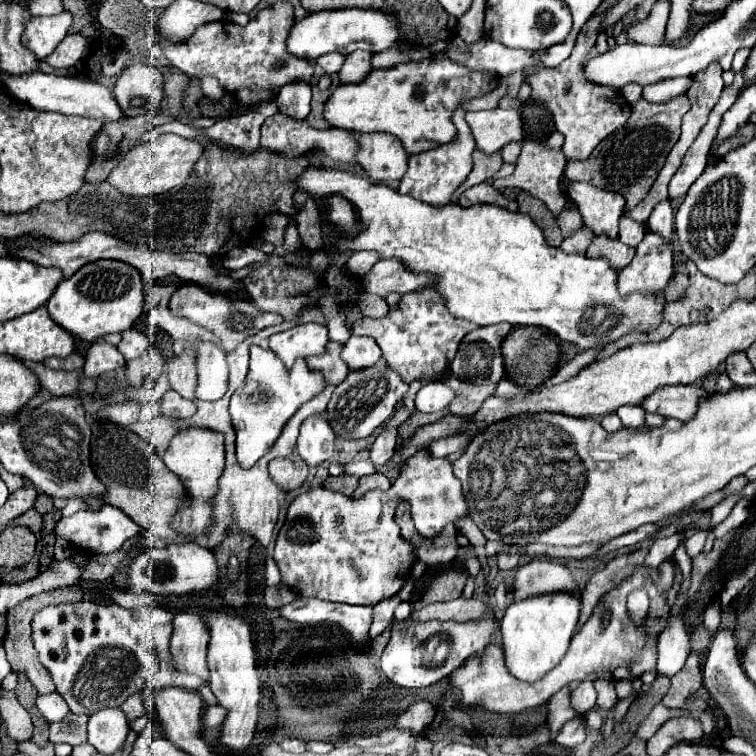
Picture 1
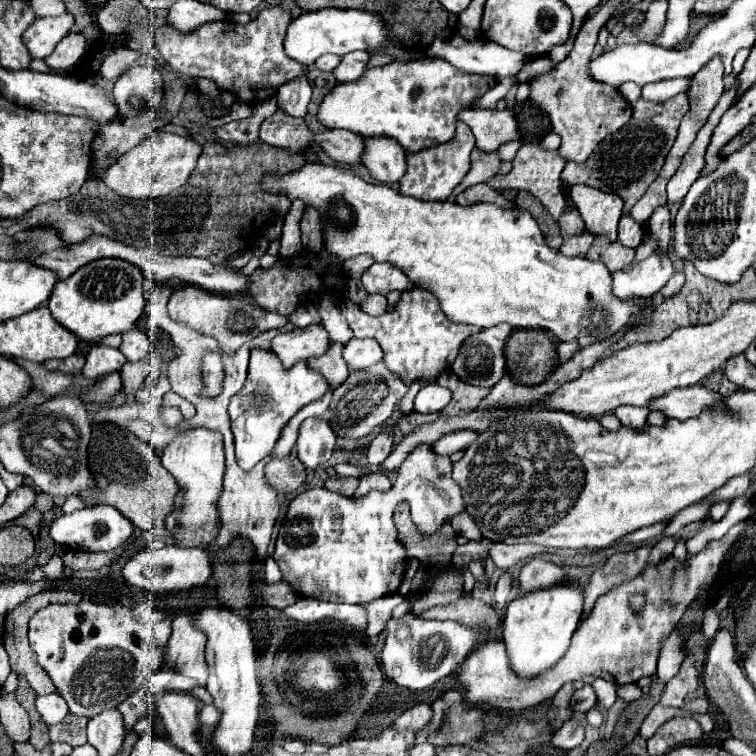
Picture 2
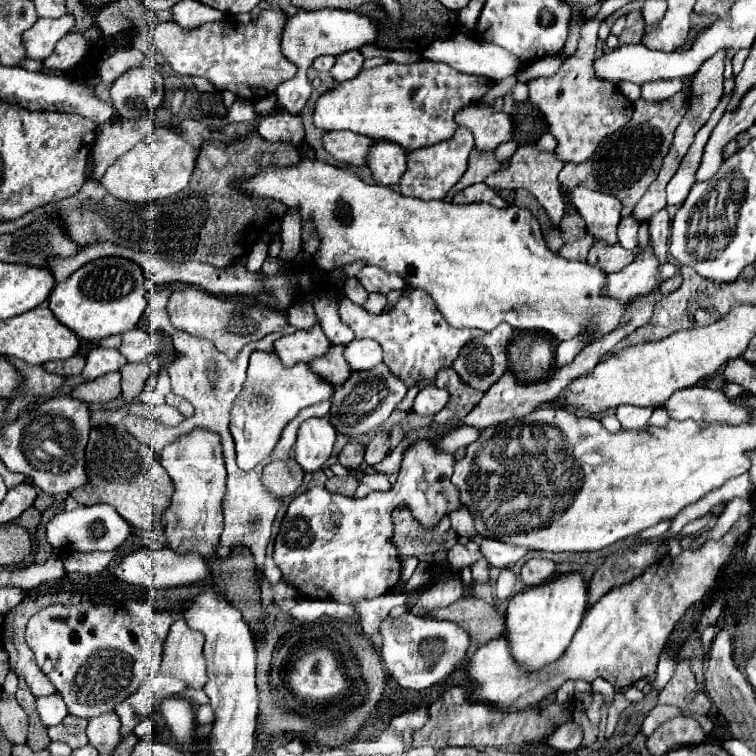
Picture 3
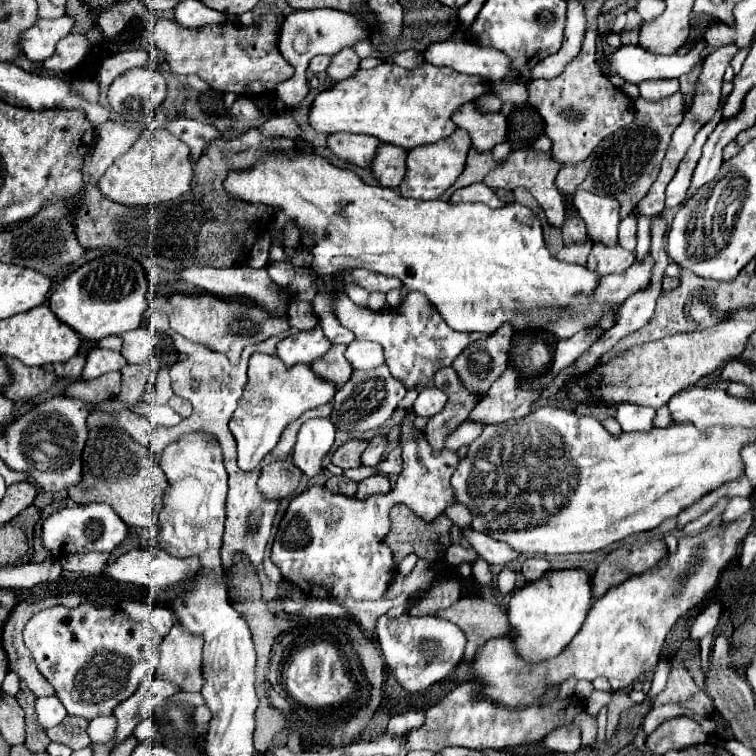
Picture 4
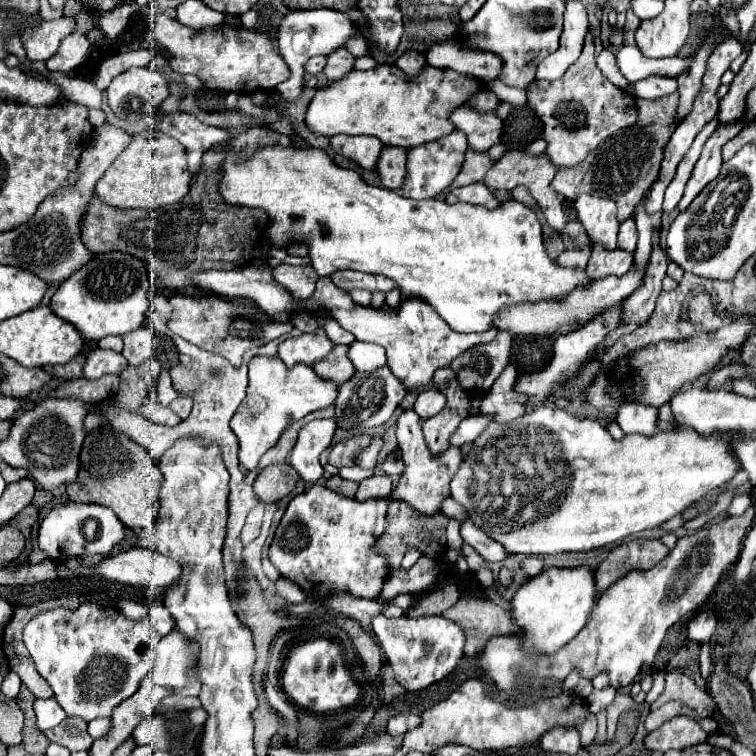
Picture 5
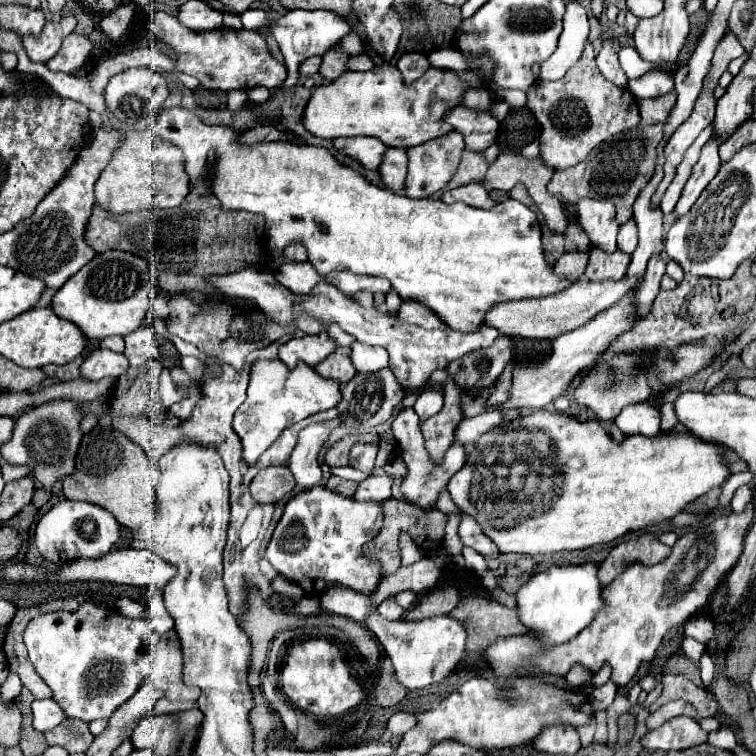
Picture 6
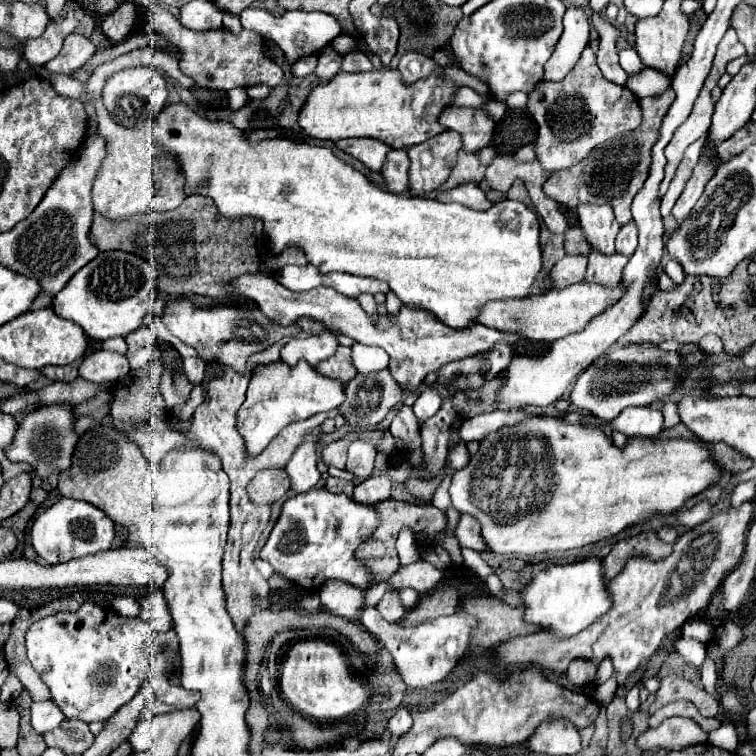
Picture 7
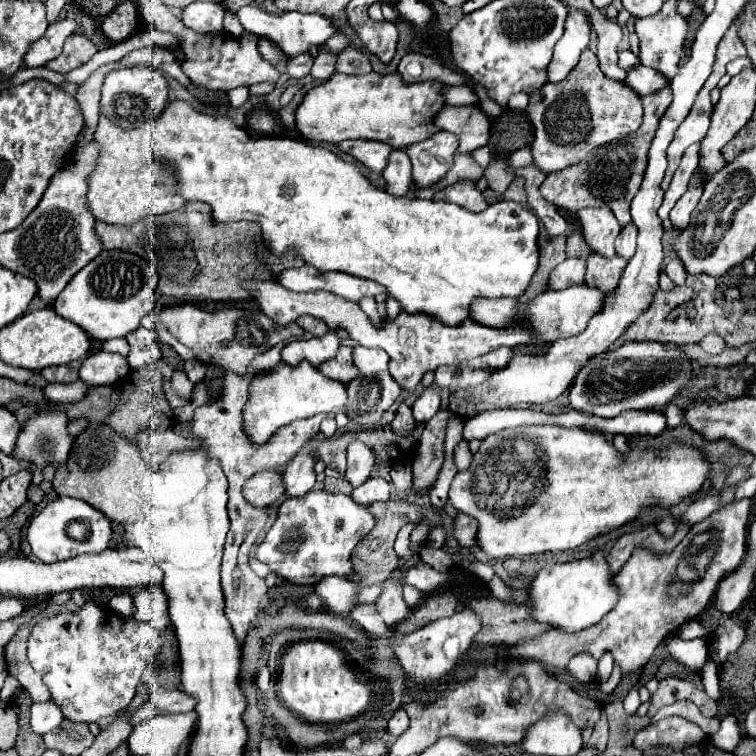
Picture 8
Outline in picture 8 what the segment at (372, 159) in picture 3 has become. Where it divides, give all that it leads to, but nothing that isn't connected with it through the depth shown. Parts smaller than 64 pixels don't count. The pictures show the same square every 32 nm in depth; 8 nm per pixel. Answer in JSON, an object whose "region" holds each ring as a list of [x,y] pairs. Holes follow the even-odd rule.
{"region":[[[394,150],[388,166],[382,172],[386,180],[386,192],[392,196],[406,196],[412,186],[412,166],[410,158],[406,156],[404,150]]]}

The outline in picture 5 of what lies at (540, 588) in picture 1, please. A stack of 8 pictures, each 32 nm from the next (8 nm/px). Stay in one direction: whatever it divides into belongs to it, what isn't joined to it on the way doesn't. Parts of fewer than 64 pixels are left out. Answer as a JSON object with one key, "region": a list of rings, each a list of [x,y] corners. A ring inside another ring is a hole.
{"region":[[[528,556],[528,558],[524,558],[524,560],[520,562],[520,568],[524,570],[524,574],[528,574],[528,576],[532,578],[532,576],[536,576],[536,574],[540,574],[540,572],[542,572],[544,562],[542,562],[542,560],[538,560],[538,558]]]}

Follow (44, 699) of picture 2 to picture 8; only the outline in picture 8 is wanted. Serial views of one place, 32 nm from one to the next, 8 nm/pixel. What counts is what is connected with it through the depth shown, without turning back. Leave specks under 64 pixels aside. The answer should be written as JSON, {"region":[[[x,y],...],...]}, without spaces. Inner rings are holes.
{"region":[[[42,702],[42,704],[32,704],[32,714],[30,714],[30,726],[36,734],[44,736],[46,732],[52,732],[58,728],[58,724],[64,720],[60,708],[54,702]]]}

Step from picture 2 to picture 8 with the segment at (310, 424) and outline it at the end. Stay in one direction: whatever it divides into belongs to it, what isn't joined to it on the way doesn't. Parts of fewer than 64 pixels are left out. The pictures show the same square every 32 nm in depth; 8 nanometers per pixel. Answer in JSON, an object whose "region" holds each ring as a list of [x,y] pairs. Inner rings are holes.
{"region":[[[302,446],[298,454],[288,462],[284,470],[284,496],[286,498],[300,498],[306,496],[312,486],[316,484],[314,474],[314,454],[308,446]]]}

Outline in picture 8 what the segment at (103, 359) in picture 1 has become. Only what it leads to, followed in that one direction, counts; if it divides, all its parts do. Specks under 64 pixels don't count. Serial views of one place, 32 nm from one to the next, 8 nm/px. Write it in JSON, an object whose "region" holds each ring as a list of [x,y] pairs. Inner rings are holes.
{"region":[[[96,352],[80,366],[80,380],[88,386],[108,386],[120,382],[128,372],[128,362],[120,354]]]}

